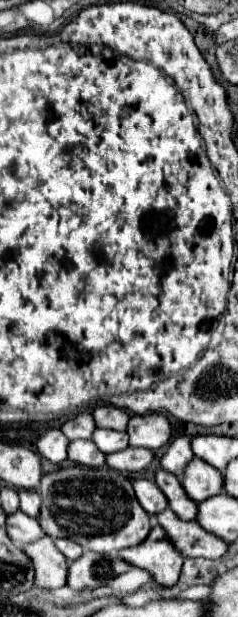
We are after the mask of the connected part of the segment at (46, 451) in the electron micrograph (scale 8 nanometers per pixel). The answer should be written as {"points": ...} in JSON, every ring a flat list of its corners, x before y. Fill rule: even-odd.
{"points":[[51,428,35,442,35,452,53,464,61,464,67,458,67,446,69,440,65,438,65,434,57,428]]}

